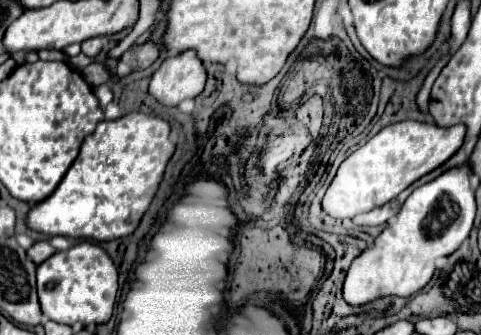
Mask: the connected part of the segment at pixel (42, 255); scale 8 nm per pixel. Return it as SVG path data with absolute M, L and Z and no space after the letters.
M42 240L42 242L36 242L36 244L30 246L28 256L30 256L30 260L38 266L38 264L42 264L46 258L50 258L54 252L56 252L56 248L52 248L48 240Z

